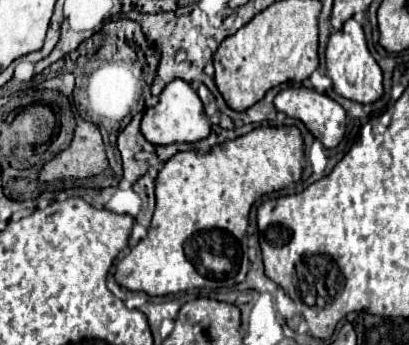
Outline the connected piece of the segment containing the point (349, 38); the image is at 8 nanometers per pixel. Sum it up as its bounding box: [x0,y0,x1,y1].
[327,18,383,104]

